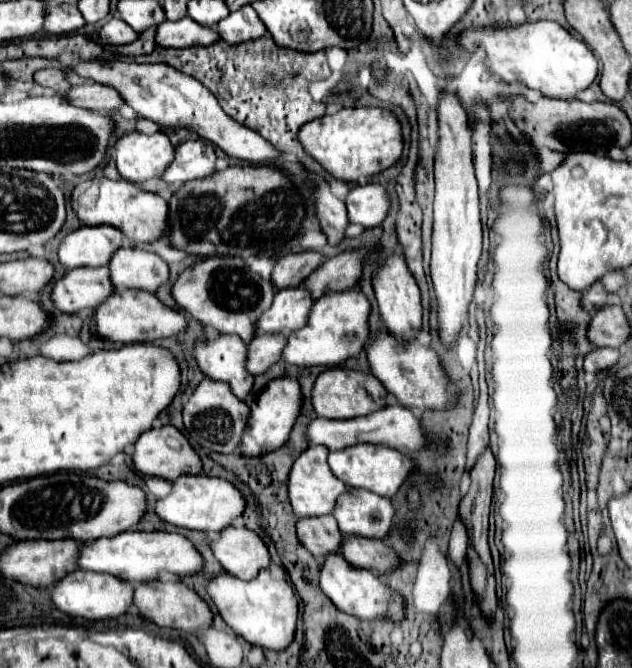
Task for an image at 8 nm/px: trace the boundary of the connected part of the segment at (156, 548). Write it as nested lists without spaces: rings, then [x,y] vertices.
[[[127,530],[113,538],[99,538],[93,542],[81,544],[77,564],[81,570],[91,572],[107,572],[115,578],[135,586],[145,580],[153,580],[159,570],[167,570],[173,574],[191,574],[203,568],[203,558],[193,548],[193,544],[181,534],[169,532],[139,532]]]

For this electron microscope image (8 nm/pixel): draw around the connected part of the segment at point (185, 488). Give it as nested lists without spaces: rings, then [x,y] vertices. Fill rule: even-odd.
[[[183,474],[171,482],[171,492],[157,500],[155,514],[173,526],[199,530],[207,534],[219,534],[219,530],[231,526],[231,522],[243,514],[243,508],[245,500],[241,492],[227,480],[203,474]]]

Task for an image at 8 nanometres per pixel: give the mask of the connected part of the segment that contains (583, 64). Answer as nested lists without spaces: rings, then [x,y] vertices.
[[[541,20],[541,22],[525,22],[519,26],[483,26],[483,28],[469,28],[463,30],[457,38],[457,44],[461,50],[467,52],[477,52],[479,48],[485,50],[485,66],[487,72],[493,76],[499,76],[499,80],[513,84],[525,84],[531,90],[541,92],[543,96],[551,96],[551,98],[571,98],[575,96],[575,92],[585,90],[597,76],[597,62],[595,56],[591,54],[591,50],[577,38],[573,38],[563,26],[559,26],[557,22],[549,22],[549,20]]]

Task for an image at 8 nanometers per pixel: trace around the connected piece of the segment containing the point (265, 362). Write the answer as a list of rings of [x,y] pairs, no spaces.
[[[255,334],[251,344],[247,346],[247,370],[257,376],[269,370],[275,362],[279,362],[283,346],[287,344],[285,334]]]

